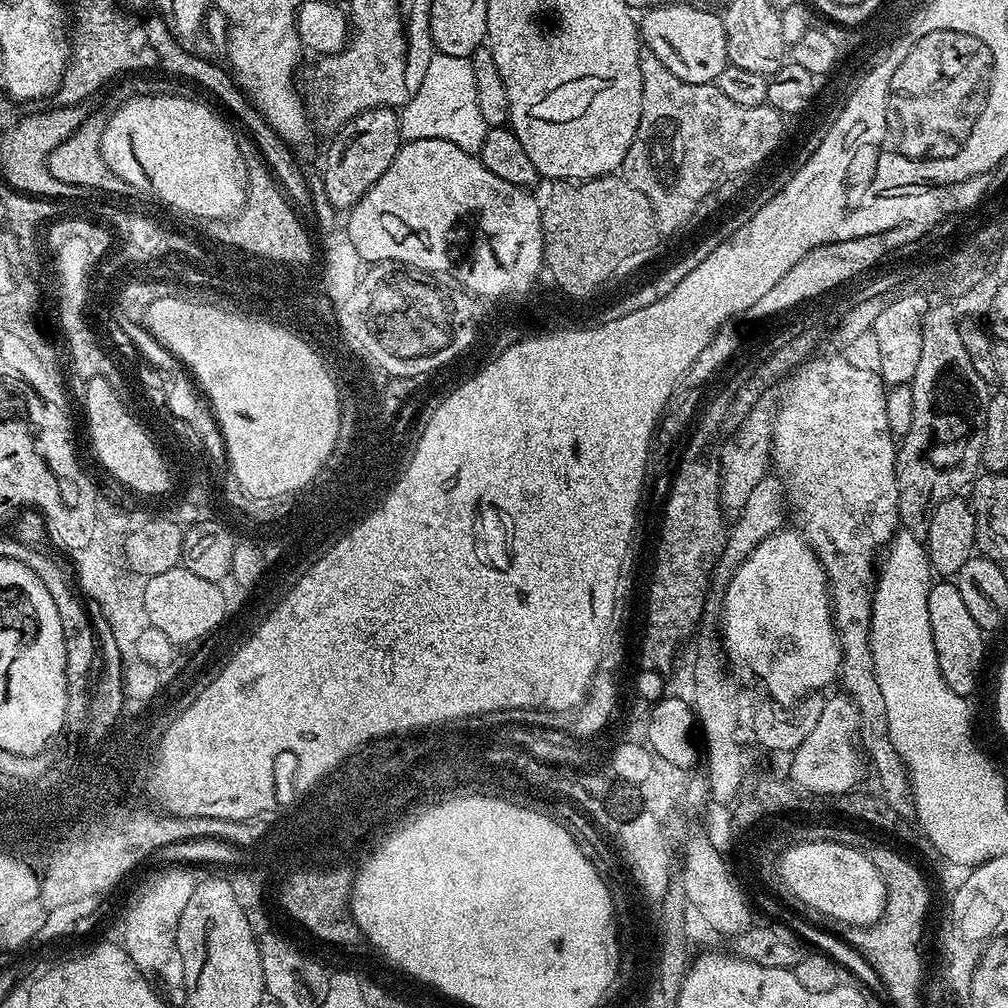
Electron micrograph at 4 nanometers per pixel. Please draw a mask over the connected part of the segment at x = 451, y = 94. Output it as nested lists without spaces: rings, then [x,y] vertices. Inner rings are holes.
[[[436,52],[430,58],[430,66],[426,66],[426,75],[422,78],[422,86],[418,86],[418,94],[414,94],[414,98],[399,109],[398,115],[400,135],[405,141],[442,138],[473,154],[479,153],[489,130],[478,111],[478,90],[474,90],[472,61],[469,57],[454,54]]]

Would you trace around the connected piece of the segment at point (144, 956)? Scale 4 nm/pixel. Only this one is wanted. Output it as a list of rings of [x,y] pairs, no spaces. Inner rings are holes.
[[[171,867],[166,869],[161,876],[160,873],[153,875],[153,886],[146,887],[139,904],[132,908],[132,916],[129,917],[128,924],[128,957],[140,967],[141,972],[152,978],[157,976],[164,983],[163,991],[173,1001],[176,999],[184,1002],[188,999],[188,991],[184,988],[182,954],[178,950],[176,931],[182,912],[189,909],[198,876],[197,873],[191,872],[191,867]]]

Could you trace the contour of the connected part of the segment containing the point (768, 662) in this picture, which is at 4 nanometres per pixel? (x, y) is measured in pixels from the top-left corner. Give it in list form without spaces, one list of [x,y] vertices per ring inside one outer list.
[[[782,530],[778,534],[767,536],[763,548],[754,550],[747,557],[747,563],[738,566],[736,573],[728,579],[724,590],[724,602],[722,605],[722,647],[727,663],[736,668],[745,668],[748,672],[753,672],[758,679],[764,683],[764,688],[769,692],[771,699],[781,706],[791,706],[798,700],[803,700],[805,696],[819,693],[820,688],[827,686],[831,680],[835,681],[839,677],[842,667],[842,653],[840,643],[836,638],[836,628],[832,624],[832,597],[828,594],[828,579],[824,573],[824,567],[820,565],[819,558],[814,554],[814,550],[804,539],[799,531],[788,532]]]

